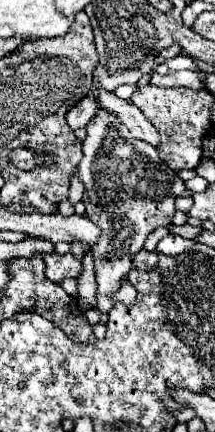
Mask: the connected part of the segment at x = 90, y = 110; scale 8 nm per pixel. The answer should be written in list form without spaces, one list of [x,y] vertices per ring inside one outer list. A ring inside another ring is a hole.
[[[86,96],[66,114],[66,120],[68,120],[68,126],[76,130],[76,128],[84,128],[96,114],[98,114],[96,100],[92,96]]]

